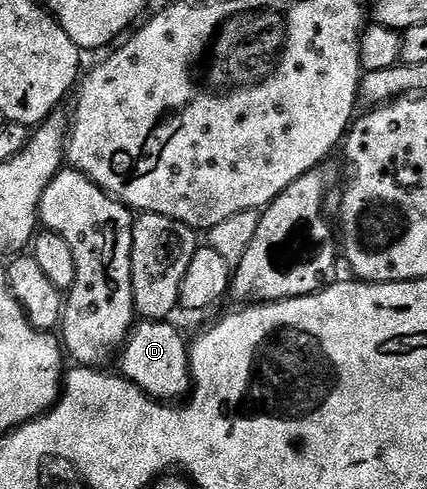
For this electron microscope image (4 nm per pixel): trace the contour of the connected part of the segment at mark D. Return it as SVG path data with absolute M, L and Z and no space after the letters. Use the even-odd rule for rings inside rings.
M139 320L132 325L127 341L121 347L121 353L118 355L117 367L118 373L127 381L131 382L137 388L141 388L151 398L160 400L175 400L179 393L186 391L189 386L191 376L191 355L189 353L188 339L183 339L183 334L174 326L174 321L164 320L161 322L148 322Z

